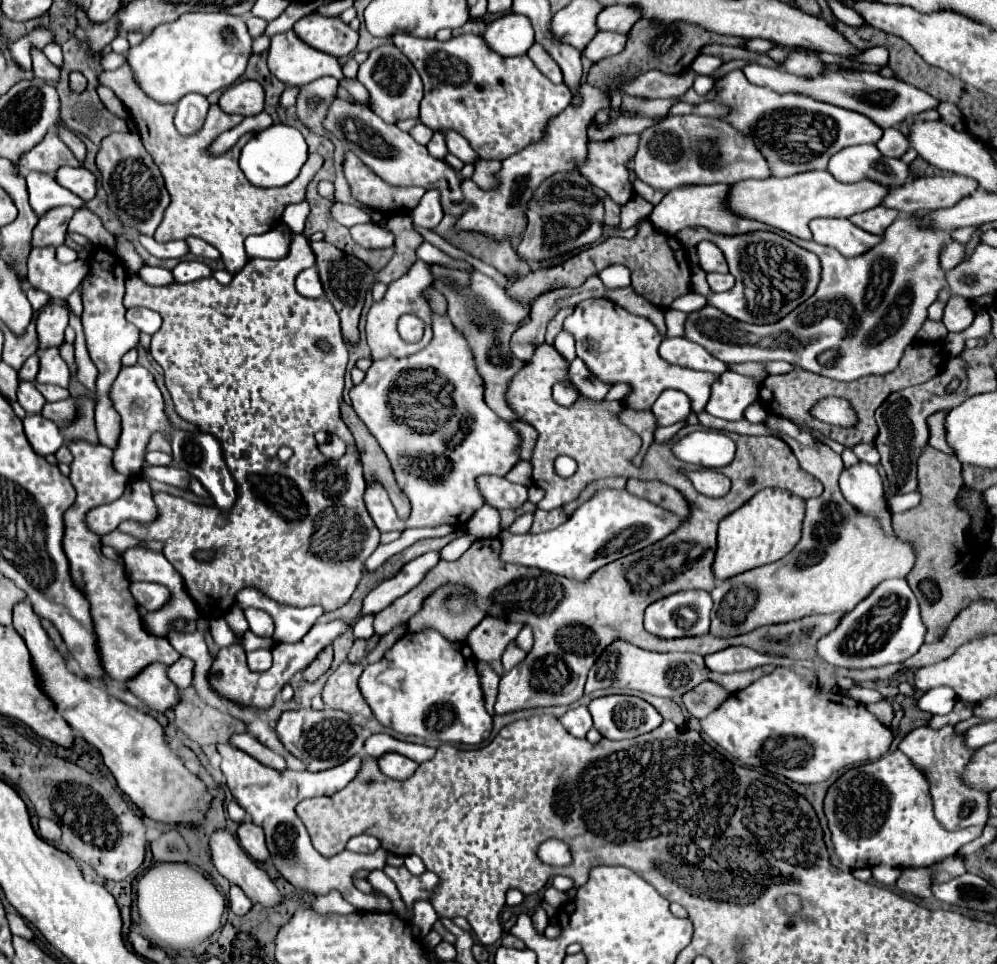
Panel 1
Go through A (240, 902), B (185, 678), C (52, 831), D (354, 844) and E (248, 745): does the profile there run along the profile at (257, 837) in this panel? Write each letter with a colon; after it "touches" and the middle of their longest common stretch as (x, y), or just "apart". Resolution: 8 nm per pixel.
A: apart
B: apart
C: apart
D: apart
E: apart

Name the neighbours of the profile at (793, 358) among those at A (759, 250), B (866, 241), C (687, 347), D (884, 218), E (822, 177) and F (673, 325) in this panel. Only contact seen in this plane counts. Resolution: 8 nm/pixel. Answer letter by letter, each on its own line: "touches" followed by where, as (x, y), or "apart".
A: touches (793, 309)
B: touches (845, 255)
C: touches (706, 350)
D: touches (890, 225)
E: touches (793, 235)
F: touches (683, 325)

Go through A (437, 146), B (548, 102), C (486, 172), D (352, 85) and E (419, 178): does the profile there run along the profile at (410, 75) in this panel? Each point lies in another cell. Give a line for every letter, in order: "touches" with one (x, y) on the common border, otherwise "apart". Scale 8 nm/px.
A: apart
B: touches (416, 71)
C: apart
D: touches (366, 89)
E: touches (380, 116)

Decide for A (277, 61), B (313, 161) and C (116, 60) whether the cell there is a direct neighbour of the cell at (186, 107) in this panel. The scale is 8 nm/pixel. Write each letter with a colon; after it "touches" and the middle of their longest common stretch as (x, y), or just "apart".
A: apart
B: touches (195, 131)
C: apart

